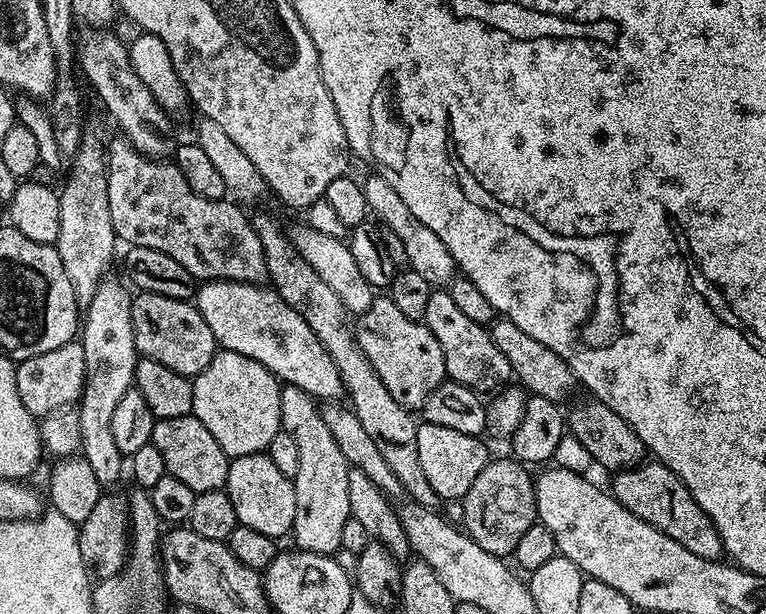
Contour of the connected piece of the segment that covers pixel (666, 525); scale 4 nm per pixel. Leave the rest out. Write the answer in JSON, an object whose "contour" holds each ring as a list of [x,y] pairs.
{"contour":[[[645,462],[634,468],[617,471],[610,485],[610,491],[626,510],[638,514],[650,526],[662,530],[674,542],[686,546],[690,554],[698,554],[698,558],[720,560],[725,555],[724,544],[710,514],[698,506],[698,502],[690,494],[690,490],[674,475],[672,471],[659,462]]]}

